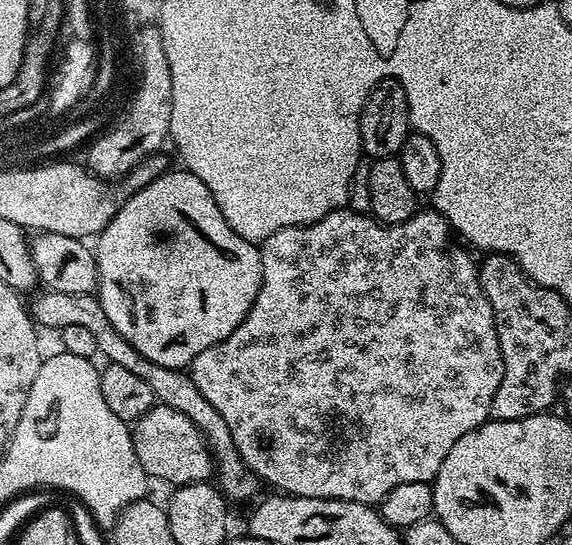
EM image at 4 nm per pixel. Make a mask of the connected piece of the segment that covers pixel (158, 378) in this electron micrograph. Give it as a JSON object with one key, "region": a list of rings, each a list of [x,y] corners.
{"region":[[[44,290],[42,294],[29,303],[30,318],[34,319],[40,328],[58,329],[65,325],[81,325],[85,329],[90,329],[93,337],[97,337],[99,355],[102,358],[105,357],[104,360],[107,363],[116,363],[124,369],[130,369],[131,372],[137,373],[137,377],[141,377],[141,381],[145,381],[145,385],[149,385],[149,389],[153,389],[156,400],[162,406],[177,409],[177,413],[185,413],[185,417],[189,417],[189,421],[193,421],[193,425],[197,425],[197,429],[207,442],[207,449],[211,453],[213,475],[224,499],[232,504],[243,503],[246,499],[254,500],[260,494],[258,491],[259,487],[261,488],[261,481],[247,468],[245,461],[240,457],[237,445],[229,433],[229,425],[225,425],[225,417],[221,417],[221,413],[217,413],[217,409],[213,409],[213,405],[209,405],[209,401],[205,401],[205,397],[201,397],[197,385],[186,370],[169,369],[165,365],[157,365],[153,361],[141,357],[141,353],[137,353],[137,349],[133,349],[133,345],[129,345],[129,341],[125,341],[125,337],[121,337],[121,333],[117,333],[117,329],[113,329],[113,321],[109,321],[109,317],[105,317],[105,309],[101,309],[95,295],[57,293],[49,290]]]}

